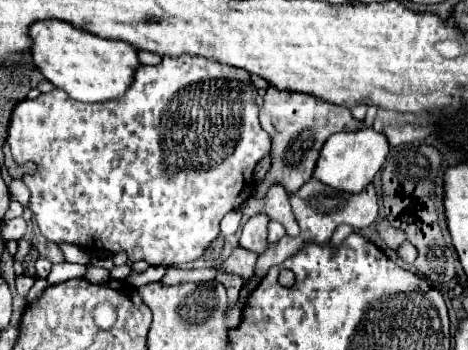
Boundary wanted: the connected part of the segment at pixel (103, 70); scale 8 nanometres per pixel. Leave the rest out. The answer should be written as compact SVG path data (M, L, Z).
M38 20L30 24L30 52L34 66L42 76L56 88L70 94L70 98L80 102L106 102L118 98L130 86L138 62L136 48L122 40L94 38L84 30L74 30L74 26L62 20Z

